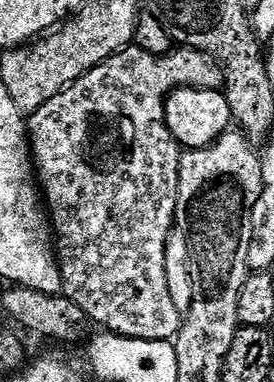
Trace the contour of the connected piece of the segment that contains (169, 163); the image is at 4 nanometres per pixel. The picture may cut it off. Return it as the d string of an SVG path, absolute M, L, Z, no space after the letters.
M128 46L123 51L92 67L83 77L59 92L51 101L47 101L38 111L32 112L27 119L27 134L31 144L31 158L35 164L35 175L51 216L51 231L55 236L55 255L61 269L61 290L64 298L75 301L83 309L86 320L98 323L98 328L106 332L122 335L128 339L146 339L155 341L176 340L181 332L182 312L175 309L171 302L171 293L167 293L167 237L175 230L177 217L177 194L179 193L179 169L181 168L182 148L175 141L171 129L165 124L165 100L178 87L206 87L218 90L223 83L223 71L210 56L203 51L194 51L192 47L182 46L167 55L143 53L143 49Z

